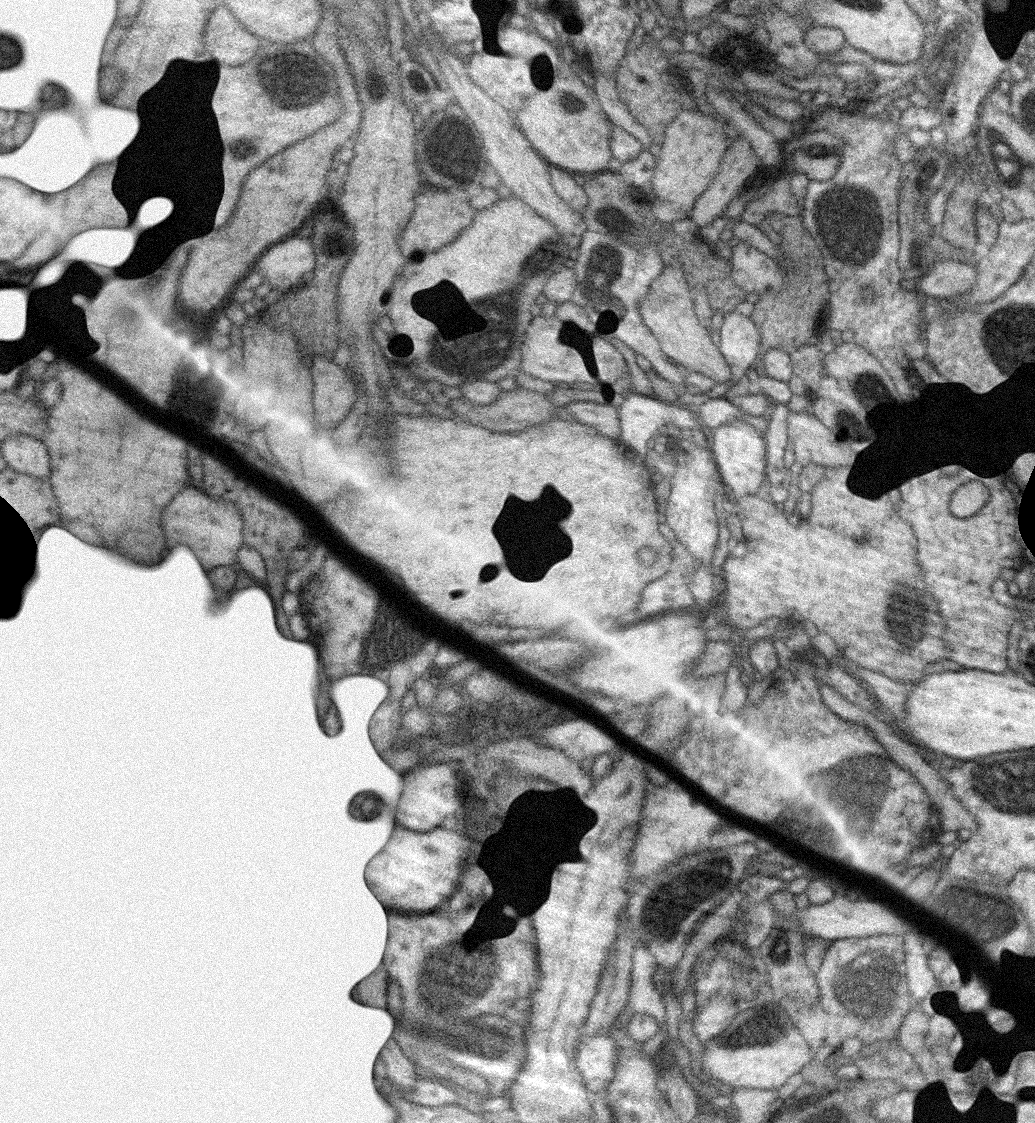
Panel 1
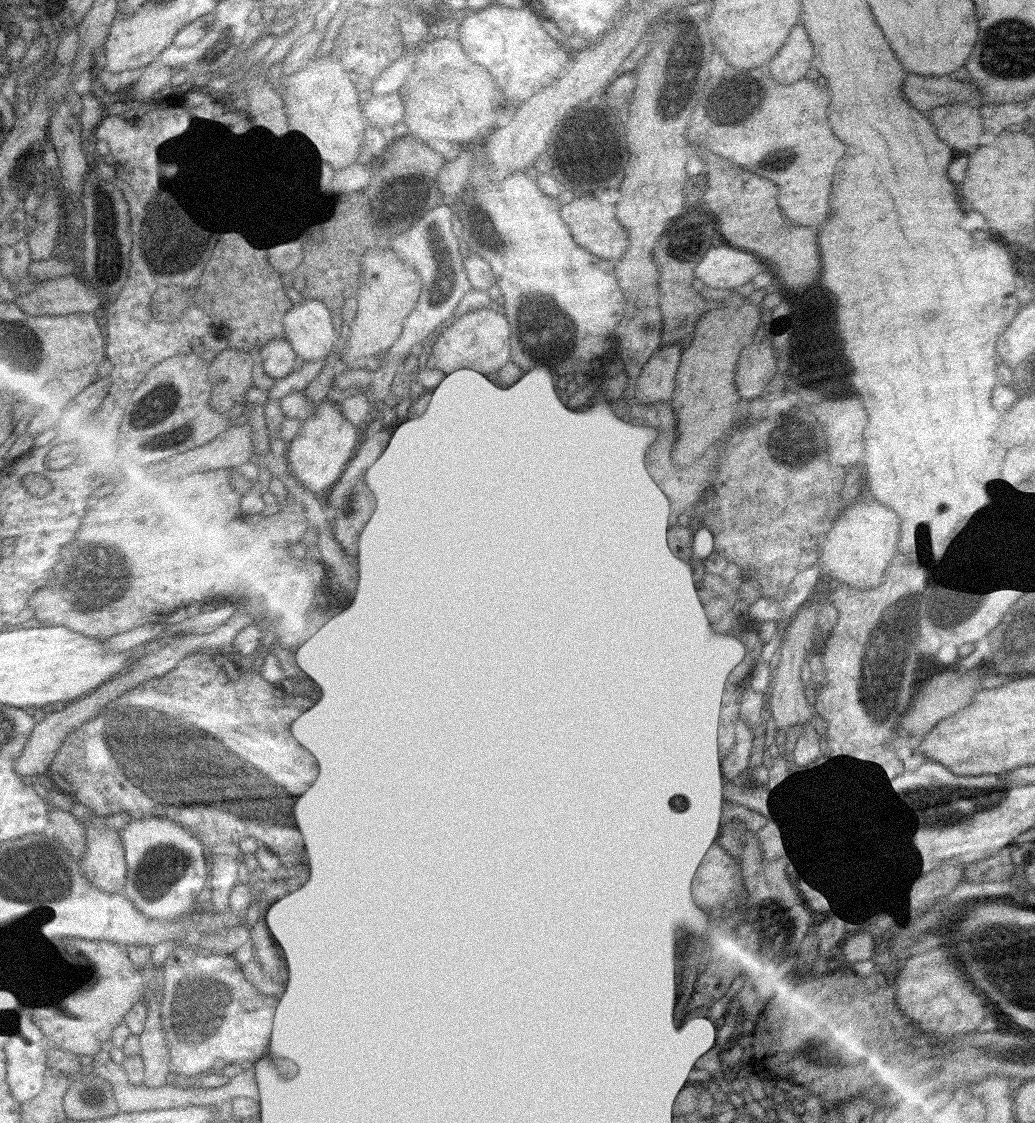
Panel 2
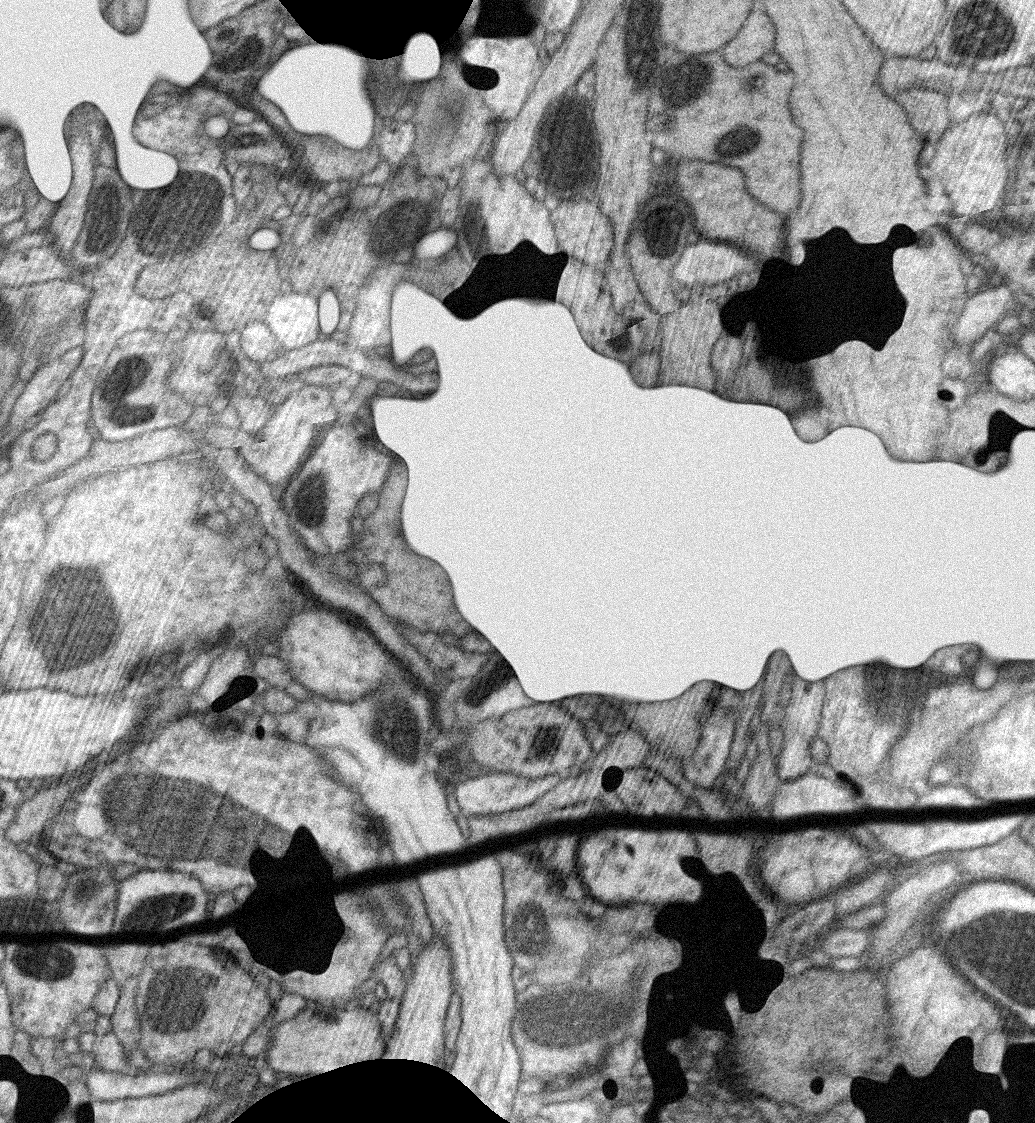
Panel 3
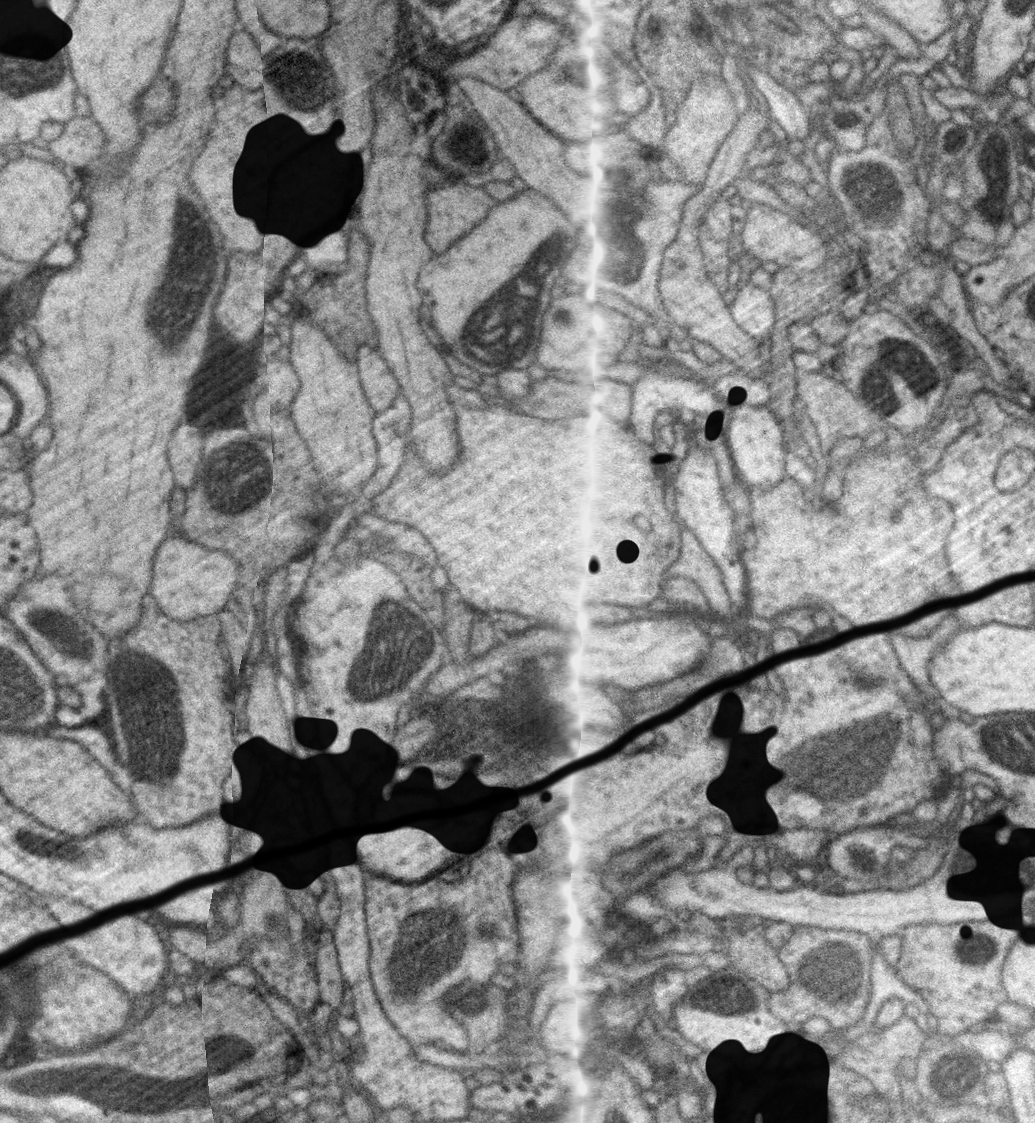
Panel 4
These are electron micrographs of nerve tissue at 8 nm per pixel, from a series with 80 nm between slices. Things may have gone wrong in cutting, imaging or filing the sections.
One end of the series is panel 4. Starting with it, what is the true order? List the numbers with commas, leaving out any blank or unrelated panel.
4, 1, 2, 3

